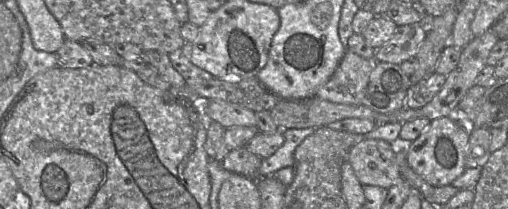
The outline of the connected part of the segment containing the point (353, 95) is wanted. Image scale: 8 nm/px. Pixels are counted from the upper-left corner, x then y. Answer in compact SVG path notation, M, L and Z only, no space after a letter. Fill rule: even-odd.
M347 50L333 75L315 96L338 104L362 105L374 62Z

